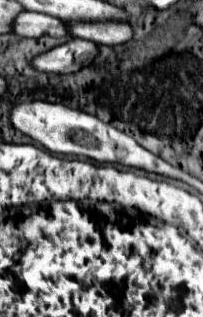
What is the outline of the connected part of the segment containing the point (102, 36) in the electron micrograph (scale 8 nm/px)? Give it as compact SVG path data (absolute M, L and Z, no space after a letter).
M107 21L107 23L69 23L73 37L91 39L99 45L123 45L133 39L133 29L127 23Z

